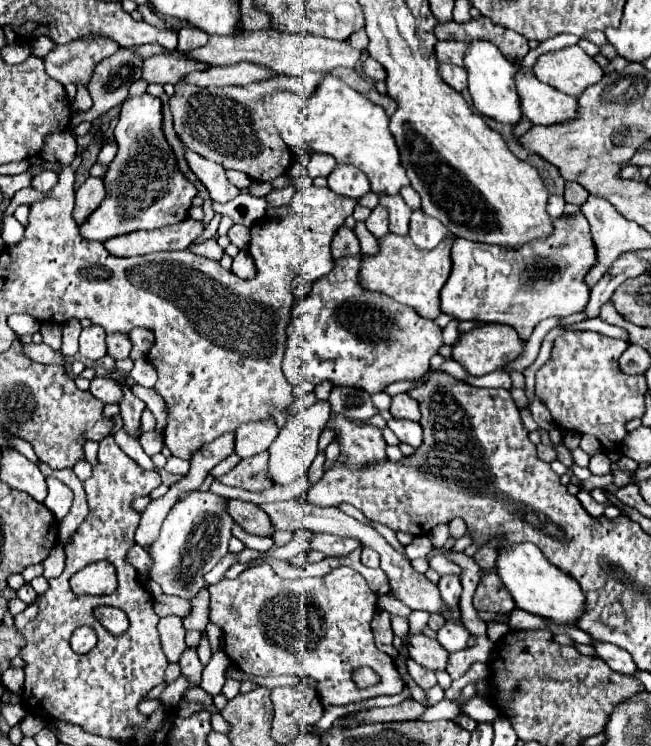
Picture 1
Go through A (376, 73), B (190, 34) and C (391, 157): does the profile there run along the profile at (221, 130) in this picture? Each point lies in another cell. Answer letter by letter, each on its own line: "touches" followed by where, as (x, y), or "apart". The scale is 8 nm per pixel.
A: touches (366, 76)
B: apart
C: touches (352, 89)

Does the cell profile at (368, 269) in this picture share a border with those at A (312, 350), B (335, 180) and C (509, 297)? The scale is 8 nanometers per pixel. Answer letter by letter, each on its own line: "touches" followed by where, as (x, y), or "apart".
A: touches (383, 293)
B: apart
C: touches (448, 276)

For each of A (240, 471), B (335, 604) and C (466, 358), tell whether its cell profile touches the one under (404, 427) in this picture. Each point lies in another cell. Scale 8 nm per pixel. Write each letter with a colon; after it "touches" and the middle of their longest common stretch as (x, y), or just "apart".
A: apart
B: apart
C: apart

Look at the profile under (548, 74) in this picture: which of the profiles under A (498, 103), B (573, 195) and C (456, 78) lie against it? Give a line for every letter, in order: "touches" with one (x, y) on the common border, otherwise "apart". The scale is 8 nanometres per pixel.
A: apart
B: apart
C: apart

